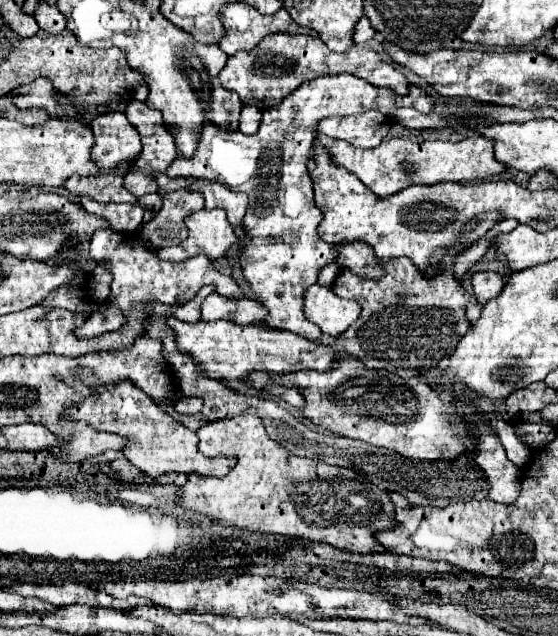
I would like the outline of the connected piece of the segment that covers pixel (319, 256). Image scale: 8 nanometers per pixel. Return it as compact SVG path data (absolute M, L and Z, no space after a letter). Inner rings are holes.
M351 74L323 76L299 86L299 90L287 96L279 106L267 108L255 136L245 136L239 130L225 132L205 122L193 158L183 158L179 154L167 168L169 178L203 178L219 182L235 192L247 192L249 210L243 218L243 228L249 240L241 252L241 266L253 292L257 292L261 304L269 310L265 322L269 328L321 340L319 326L309 322L303 314L303 290L319 278L327 264L337 262L337 248L323 242L317 234L323 214L313 202L313 182L307 174L317 122L327 116L349 116L365 110L389 114L389 110L399 106L411 106L429 114L433 100L417 86L411 86L407 96L399 96L393 90L371 86Z

